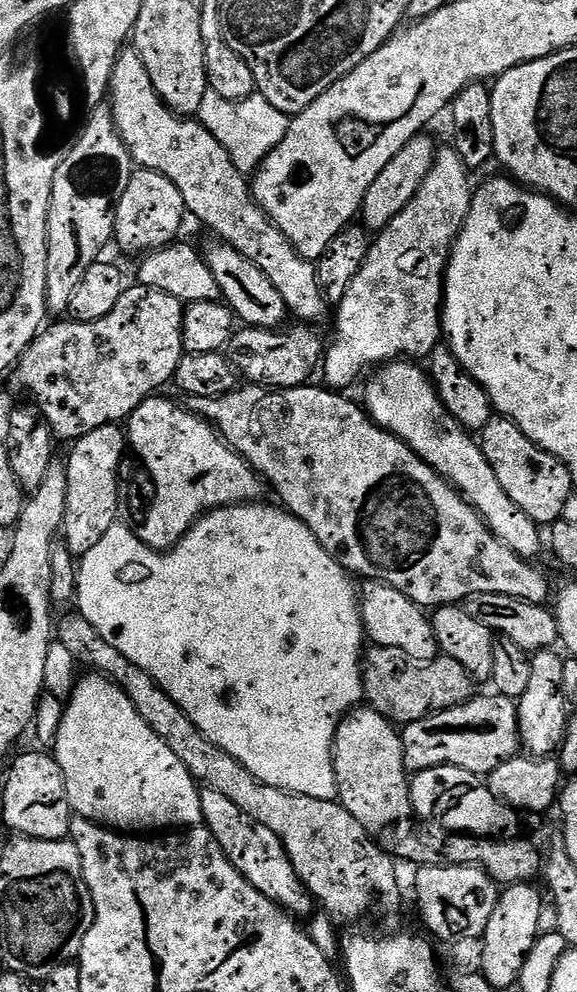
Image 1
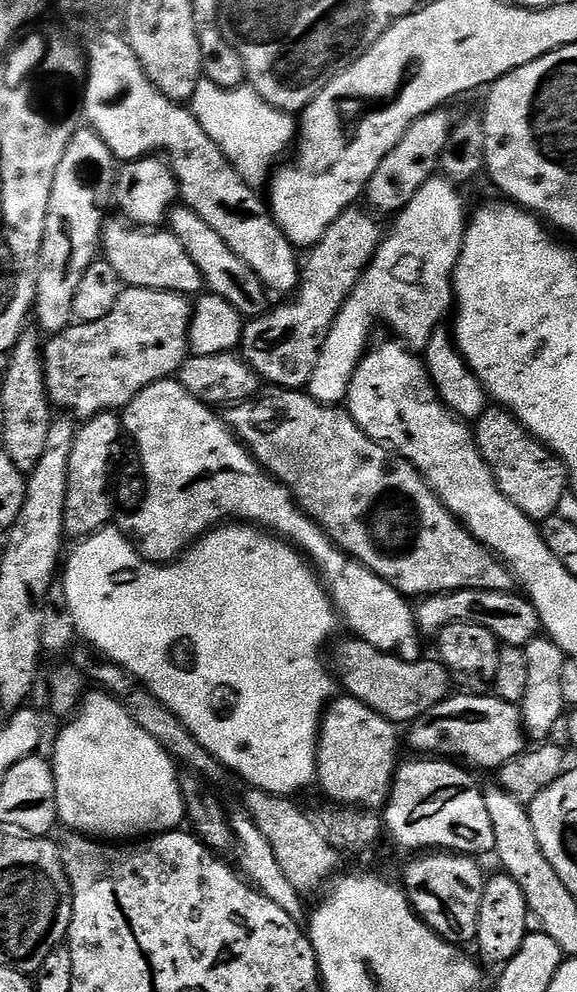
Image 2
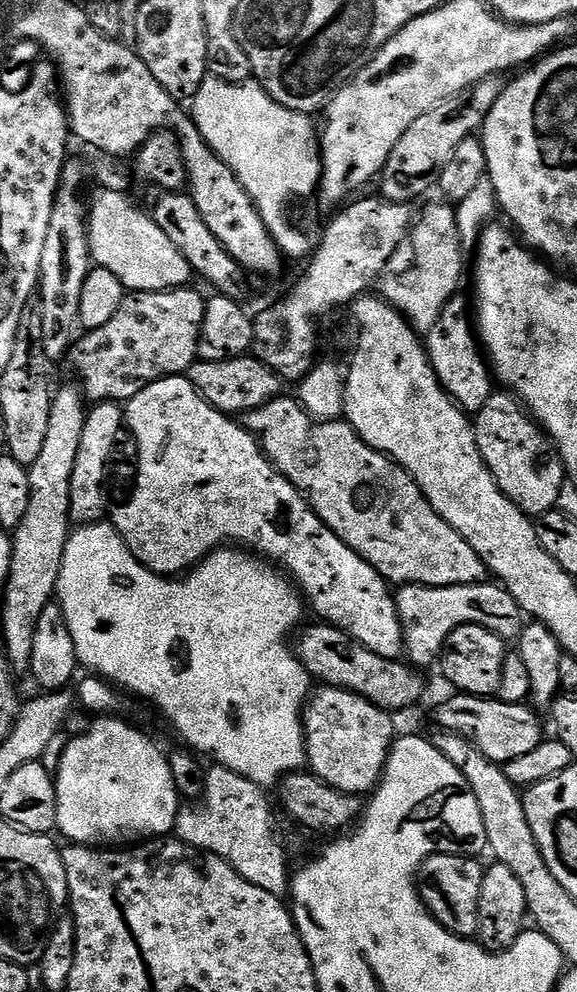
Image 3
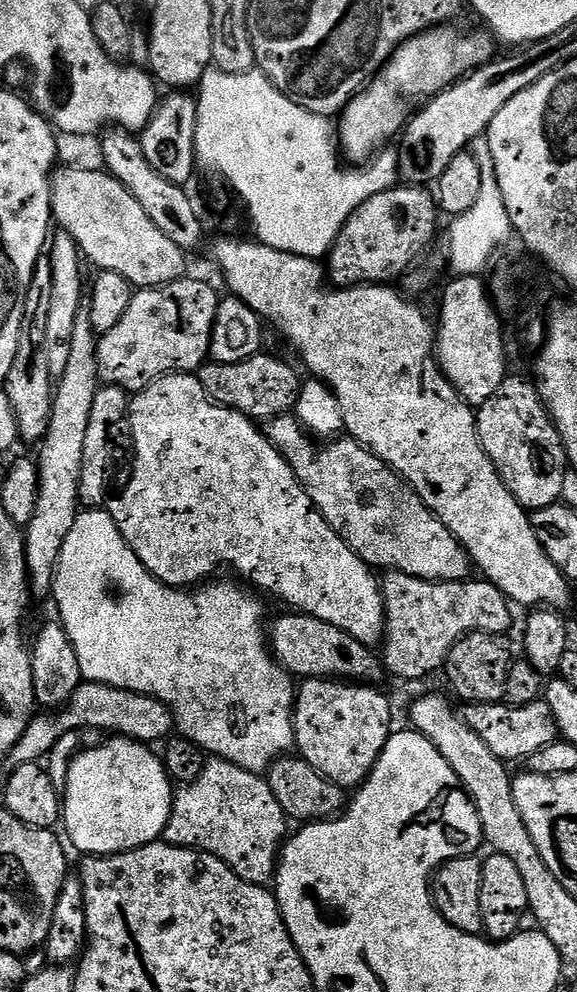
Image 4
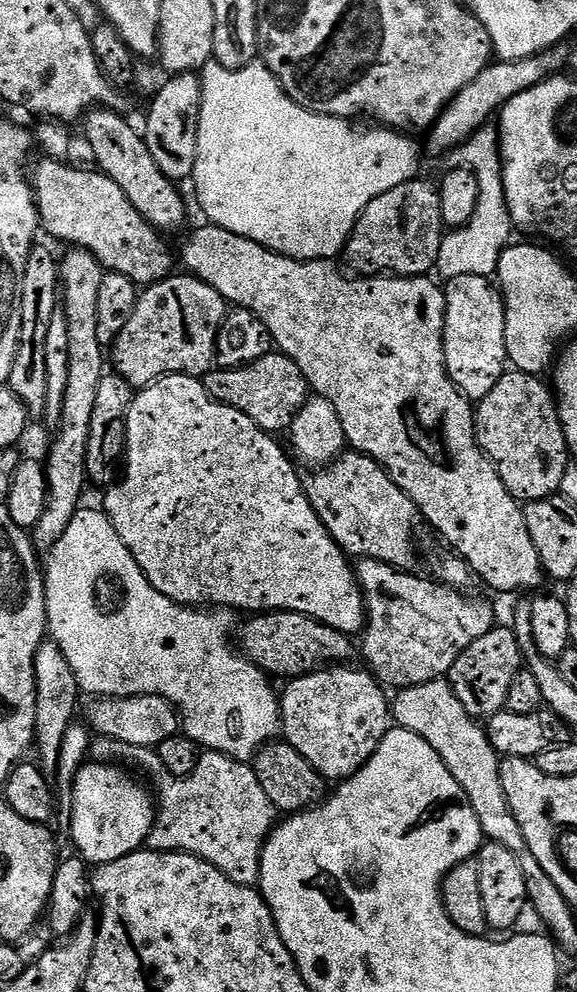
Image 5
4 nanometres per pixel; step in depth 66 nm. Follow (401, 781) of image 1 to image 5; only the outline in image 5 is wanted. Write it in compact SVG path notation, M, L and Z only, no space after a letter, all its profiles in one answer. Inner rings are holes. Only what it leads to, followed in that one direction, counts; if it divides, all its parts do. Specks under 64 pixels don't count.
M325 666L287 681L280 696L280 722L282 736L287 744L294 746L314 770L329 782L348 780L378 750L382 738L390 731L390 700L379 680L371 671L352 666Z

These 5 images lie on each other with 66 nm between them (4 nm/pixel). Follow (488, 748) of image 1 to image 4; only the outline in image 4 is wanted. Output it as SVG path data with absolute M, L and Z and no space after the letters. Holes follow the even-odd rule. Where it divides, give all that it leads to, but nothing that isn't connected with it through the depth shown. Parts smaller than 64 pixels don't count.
M543 699L535 700L530 706L515 708L506 703L499 704L464 704L462 715L466 726L494 750L499 760L513 762L512 760L527 761L529 756L538 754L546 746L557 743L558 729L556 719L550 706Z

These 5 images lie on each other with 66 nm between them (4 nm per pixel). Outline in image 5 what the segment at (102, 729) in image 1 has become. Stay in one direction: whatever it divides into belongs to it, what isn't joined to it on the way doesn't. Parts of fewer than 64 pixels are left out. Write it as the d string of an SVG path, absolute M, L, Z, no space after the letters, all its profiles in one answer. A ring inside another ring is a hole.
M112 762L85 763L72 785L72 840L80 859L92 866L118 862L126 854L141 851L155 824L157 805L153 793L135 784L131 774L120 768L124 769Z

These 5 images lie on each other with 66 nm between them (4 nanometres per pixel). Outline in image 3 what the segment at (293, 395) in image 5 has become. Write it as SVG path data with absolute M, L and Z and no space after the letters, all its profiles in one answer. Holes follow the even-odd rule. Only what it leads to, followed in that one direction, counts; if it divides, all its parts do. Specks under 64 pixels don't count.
M254 354L226 358L222 362L197 358L188 368L186 375L194 390L198 390L198 394L202 394L202 398L210 402L210 406L225 414L252 412L258 406L275 400L282 392L279 374L270 370L270 366L263 364Z

